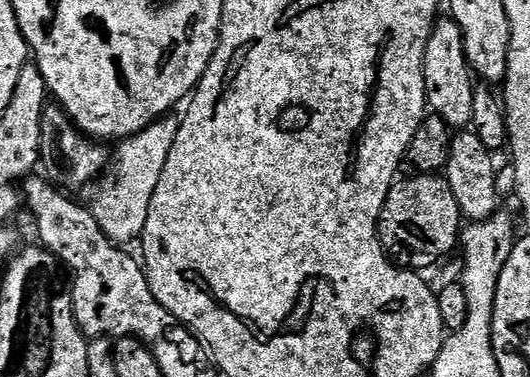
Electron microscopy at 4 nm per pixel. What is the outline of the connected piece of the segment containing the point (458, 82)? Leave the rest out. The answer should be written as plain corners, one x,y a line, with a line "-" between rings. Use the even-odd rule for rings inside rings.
440,17
429,36
429,44
425,44
425,92
430,113
440,117
450,128
470,127
473,96
477,89
477,82
474,81
471,65
467,63
461,28
454,18

